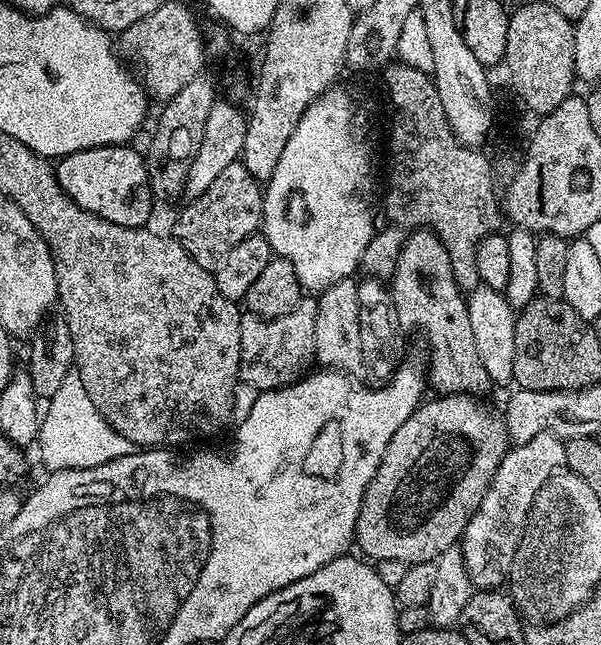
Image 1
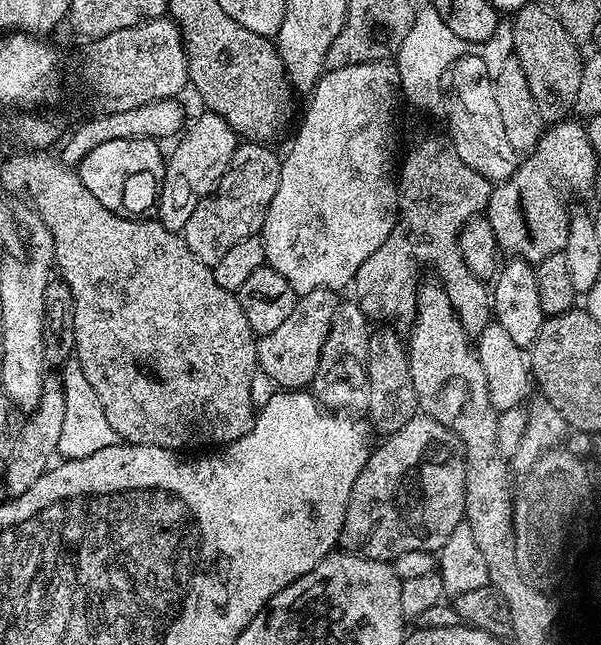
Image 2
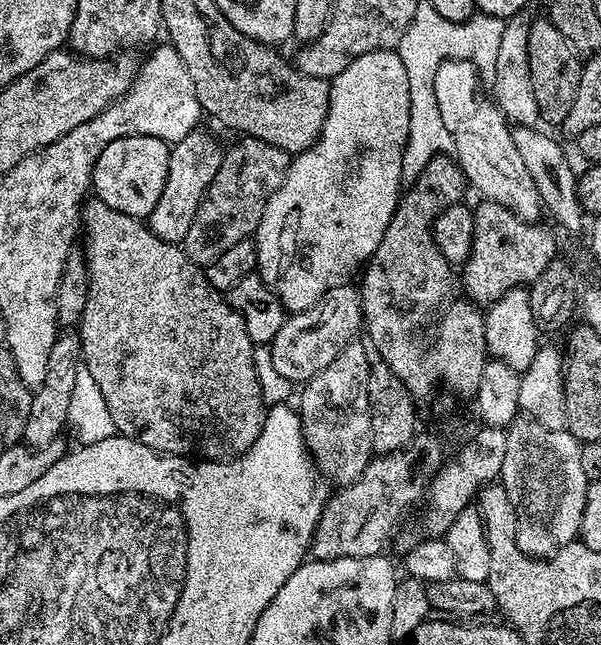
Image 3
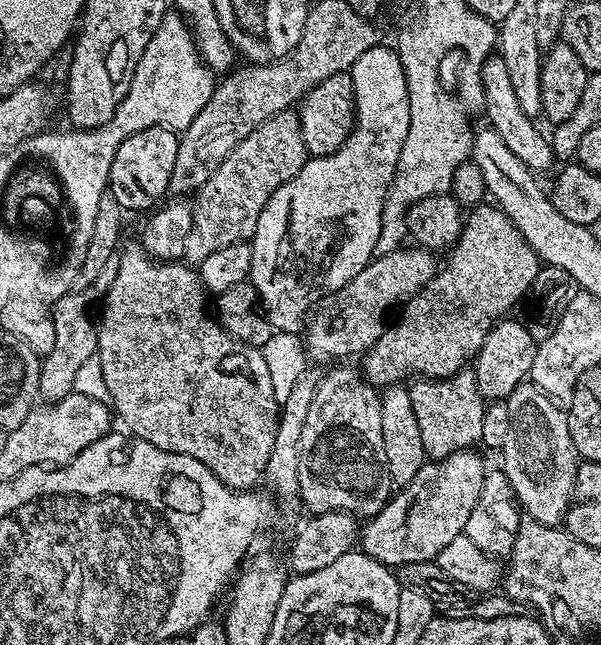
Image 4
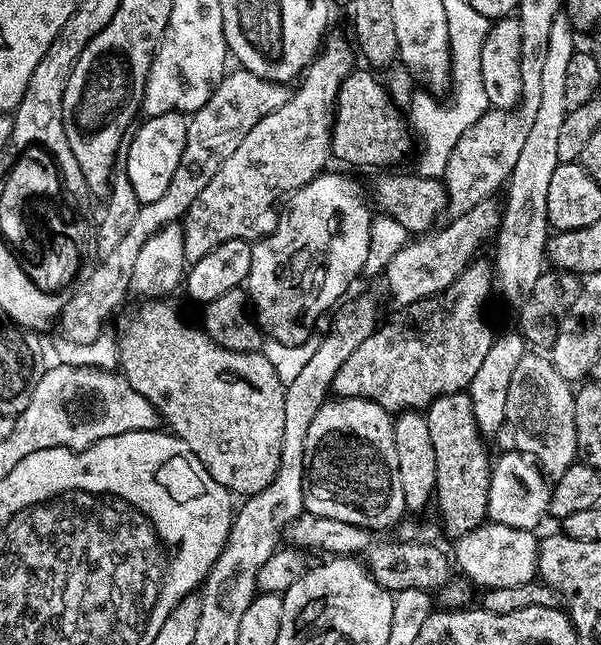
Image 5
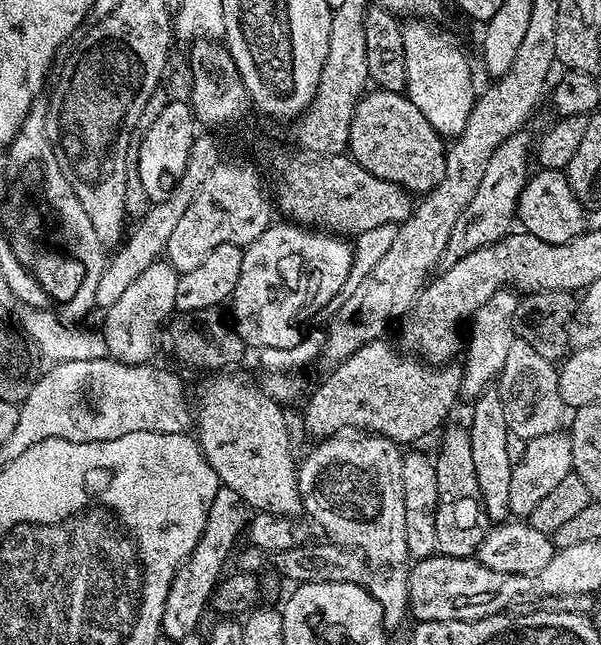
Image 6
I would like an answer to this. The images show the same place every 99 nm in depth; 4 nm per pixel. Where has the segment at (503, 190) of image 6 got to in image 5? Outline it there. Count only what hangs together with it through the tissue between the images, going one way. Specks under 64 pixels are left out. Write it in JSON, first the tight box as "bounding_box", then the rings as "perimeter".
{"bounding_box":[382,199,501,305],"perimeter":[[[495,199],[484,200],[472,210],[455,217],[450,222],[453,224],[446,225],[441,232],[433,231],[423,238],[413,239],[398,250],[382,271],[383,278],[388,279],[388,292],[397,300],[397,305],[430,300],[445,292],[458,278],[458,274],[472,263],[479,253],[476,251],[487,240],[489,243],[495,237],[500,228],[501,211],[501,205]]]}

